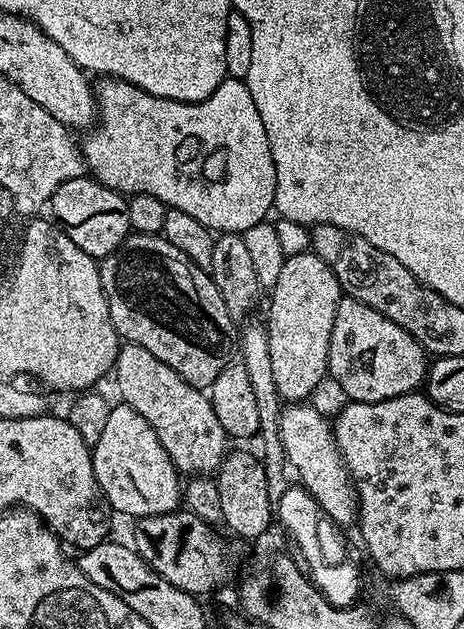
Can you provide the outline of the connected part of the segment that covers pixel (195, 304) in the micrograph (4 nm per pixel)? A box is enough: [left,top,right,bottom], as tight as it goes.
[99,233,238,390]

